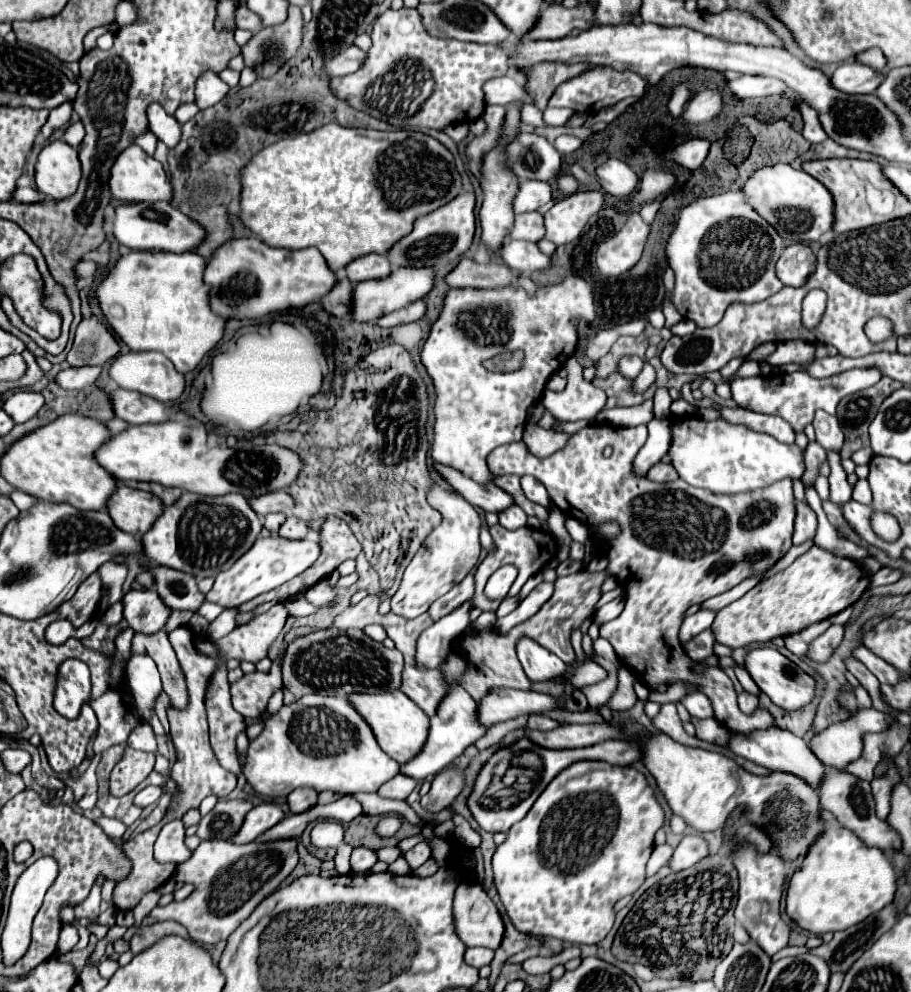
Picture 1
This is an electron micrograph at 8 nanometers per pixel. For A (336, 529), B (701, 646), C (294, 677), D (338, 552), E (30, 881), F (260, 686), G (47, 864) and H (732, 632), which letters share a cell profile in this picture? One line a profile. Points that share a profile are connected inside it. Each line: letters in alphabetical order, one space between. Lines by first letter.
A D
B
C
E G
F
H

